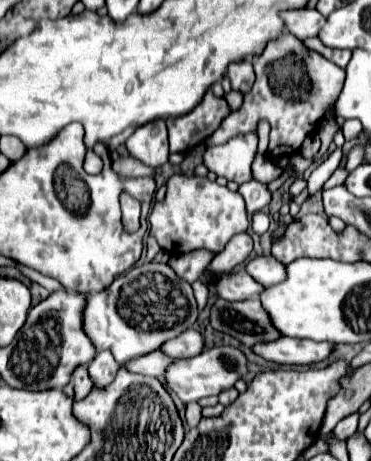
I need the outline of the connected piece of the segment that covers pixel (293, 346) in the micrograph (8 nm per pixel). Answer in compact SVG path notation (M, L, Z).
M277 338L251 348L257 356L277 364L315 364L329 356L329 342L313 342L301 338Z

